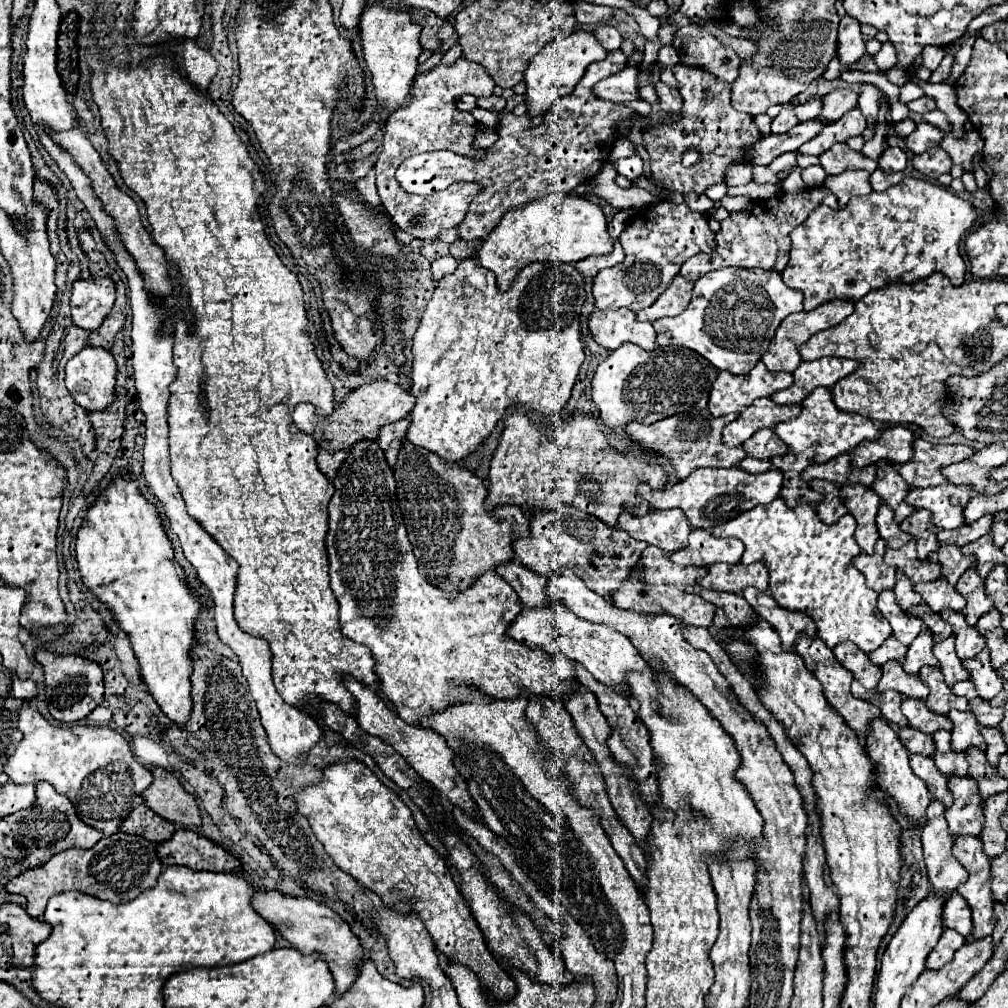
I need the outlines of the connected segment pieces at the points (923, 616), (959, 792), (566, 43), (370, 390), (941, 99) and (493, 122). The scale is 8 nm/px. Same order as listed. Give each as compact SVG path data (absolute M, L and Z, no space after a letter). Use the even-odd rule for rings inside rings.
M924 604L910 608L908 614L910 614L910 616L916 616L916 618L920 618L920 620L924 622L924 626L934 634L934 642L942 642L944 638L948 638L948 636L952 634L950 624L948 624L948 622L944 624L942 618L938 618L938 614L934 614L934 612L932 612L930 608L926 608Z
M950 778L948 788L954 796L954 804L946 810L946 820L950 834L958 836L978 836L982 830L982 798L978 798L978 786L972 778Z
M576 30L574 34L566 36L566 38L554 38L550 40L530 62L528 68L524 72L524 82L528 86L526 92L526 106L528 106L528 116L538 116L538 114L546 114L562 96L570 94L576 84L582 80L586 68L592 62L598 62L602 58L606 58L606 50L602 48L602 44L596 40L594 34L584 32L584 30Z
M374 380L366 386L356 388L354 392L348 392L344 404L336 406L334 414L330 414L330 418L318 418L314 406L310 406L310 404L298 404L292 418L294 418L294 424L298 430L302 430L314 438L318 448L334 454L338 450L350 450L358 442L378 440L380 428L406 418L412 412L414 404L416 404L416 398L410 392L404 392L398 384L392 384L388 380Z
M914 80L914 82L920 84L920 86L924 88L924 92L930 94L930 96L936 100L938 108L940 108L944 114L948 114L950 122L954 122L954 124L964 124L966 114L964 114L964 110L960 110L958 104L956 104L958 96L956 96L956 90L954 90L952 84L930 84L930 82L920 82L920 80Z
M478 107L474 108L471 114L476 118L477 122L484 127L495 128L499 121L494 112Z

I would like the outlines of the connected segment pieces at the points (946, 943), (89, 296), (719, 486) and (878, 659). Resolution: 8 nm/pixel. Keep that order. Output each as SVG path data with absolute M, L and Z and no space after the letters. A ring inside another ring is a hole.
M944 930L942 938L938 940L936 948L930 952L928 960L926 960L926 968L930 970L938 970L942 968L946 962L950 962L954 958L954 952L964 944L964 936L954 932L954 930Z
M90 278L76 280L72 284L70 312L72 322L82 330L96 330L106 314L110 314L114 304L114 282L110 278Z
M730 468L730 470L694 470L690 478L664 488L664 490L650 490L650 486L640 484L638 494L650 504L654 510L668 510L668 508L680 508L690 528L702 528L712 530L714 526L722 526L728 520L736 518L736 514L742 514L758 504L768 504L774 498L778 498L778 492L782 488L782 472L780 470L768 470L764 474L746 474L744 470Z
M888 638L874 654L870 654L870 660L876 664L876 666L884 666L886 662L890 662L890 660L904 660L904 656L906 656L906 646L902 646L896 638Z

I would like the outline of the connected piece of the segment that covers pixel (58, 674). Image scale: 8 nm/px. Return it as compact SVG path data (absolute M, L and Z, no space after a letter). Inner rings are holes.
M36 650L36 662L40 662L44 670L46 704L54 720L64 724L78 722L86 718L104 700L102 668L96 662L76 654L56 654L48 650Z

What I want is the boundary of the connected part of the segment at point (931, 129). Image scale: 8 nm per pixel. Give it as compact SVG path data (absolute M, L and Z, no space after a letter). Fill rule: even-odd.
M912 116L912 120L918 124L918 128L916 128L916 132L912 132L906 138L906 150L910 150L912 154L922 154L924 150L936 146L942 140L944 132L932 124L924 122L922 116Z

